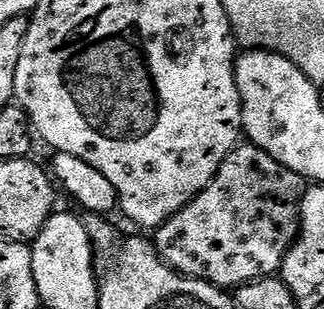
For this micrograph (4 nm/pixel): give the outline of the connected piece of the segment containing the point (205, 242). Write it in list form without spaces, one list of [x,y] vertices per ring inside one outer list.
[[[238,145],[219,165],[219,173],[186,207],[156,228],[155,246],[161,259],[180,275],[202,279],[213,287],[236,289],[256,279],[267,279],[280,272],[285,254],[293,248],[301,231],[301,199],[307,190],[306,180],[287,169],[275,157],[252,145]]]

